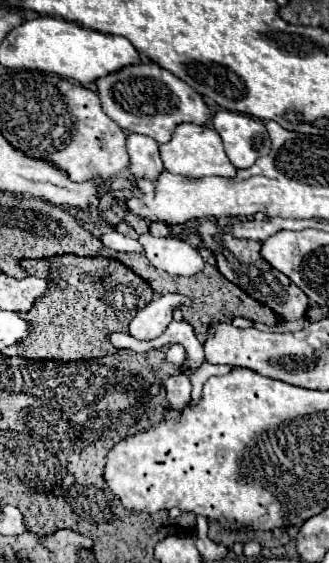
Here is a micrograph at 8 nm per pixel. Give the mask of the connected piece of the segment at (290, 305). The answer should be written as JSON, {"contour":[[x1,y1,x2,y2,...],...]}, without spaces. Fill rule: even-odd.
{"contour":[[215,219,197,221,197,231,201,233,203,245,217,259,219,271,231,283,235,283,237,287,247,291,253,299,271,307,283,319,283,323,279,323,271,331,299,331,299,329,303,329,305,327,305,311,309,307,307,295,299,287,293,287,293,281,289,277,281,275,281,271,277,271,273,265,269,265,269,263,265,263,265,259,261,259,261,243,251,241,251,239,233,239,233,235,225,235,225,231,217,229,217,227,219,225]]}

